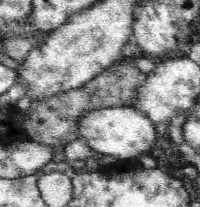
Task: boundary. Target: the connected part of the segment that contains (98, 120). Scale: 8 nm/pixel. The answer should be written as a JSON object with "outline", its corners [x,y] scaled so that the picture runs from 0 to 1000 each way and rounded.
{"outline":[[[560,512],[430,546],[405,570],[405,652],[435,676],[455,720],[510,749],[550,744],[605,778],[660,763],[675,773],[780,700],[800,667],[780,643],[780,604],[705,517]]]}

